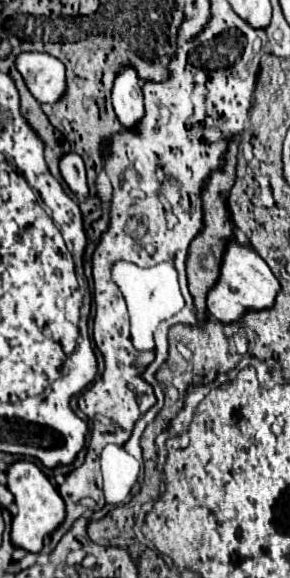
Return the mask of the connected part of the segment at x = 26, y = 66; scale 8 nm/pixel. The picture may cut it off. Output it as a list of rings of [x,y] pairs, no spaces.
[[[22,52],[16,56],[16,70],[40,104],[56,102],[64,94],[66,76],[58,58],[44,52]]]

